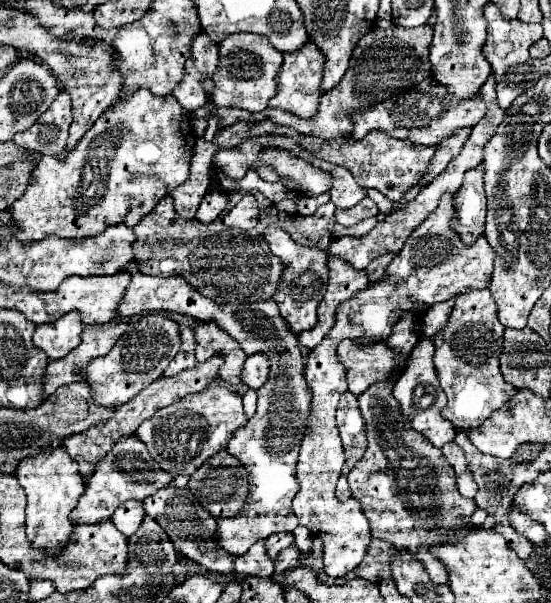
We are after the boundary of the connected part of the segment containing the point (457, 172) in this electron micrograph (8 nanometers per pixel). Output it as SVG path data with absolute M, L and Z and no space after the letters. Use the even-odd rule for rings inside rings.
M494 74L488 76L488 80L484 82L484 86L480 88L480 94L482 94L482 100L486 102L486 114L484 114L484 118L472 128L472 134L470 134L470 138L466 140L462 152L446 166L446 170L444 170L438 178L434 178L426 188L422 188L422 192L420 192L414 200L410 200L404 208L392 210L382 222L378 222L378 224L372 228L370 234L360 236L360 238L356 238L356 236L336 238L336 240L330 244L328 254L338 256L338 258L350 262L356 270L364 270L376 256L386 254L386 252L394 252L394 254L396 254L396 252L404 246L404 242L406 242L406 238L410 236L410 232L412 232L416 226L420 226L420 224L428 218L428 214L430 214L432 210L436 210L440 198L442 198L444 194L456 194L456 192L458 192L458 188L460 188L460 184L462 184L462 178L464 178L464 172L476 168L476 166L482 162L484 146L486 146L486 142L490 140L490 136L494 136L496 126L498 126L498 124L502 122L502 118L504 118L504 110L496 104L496 80L494 80Z

